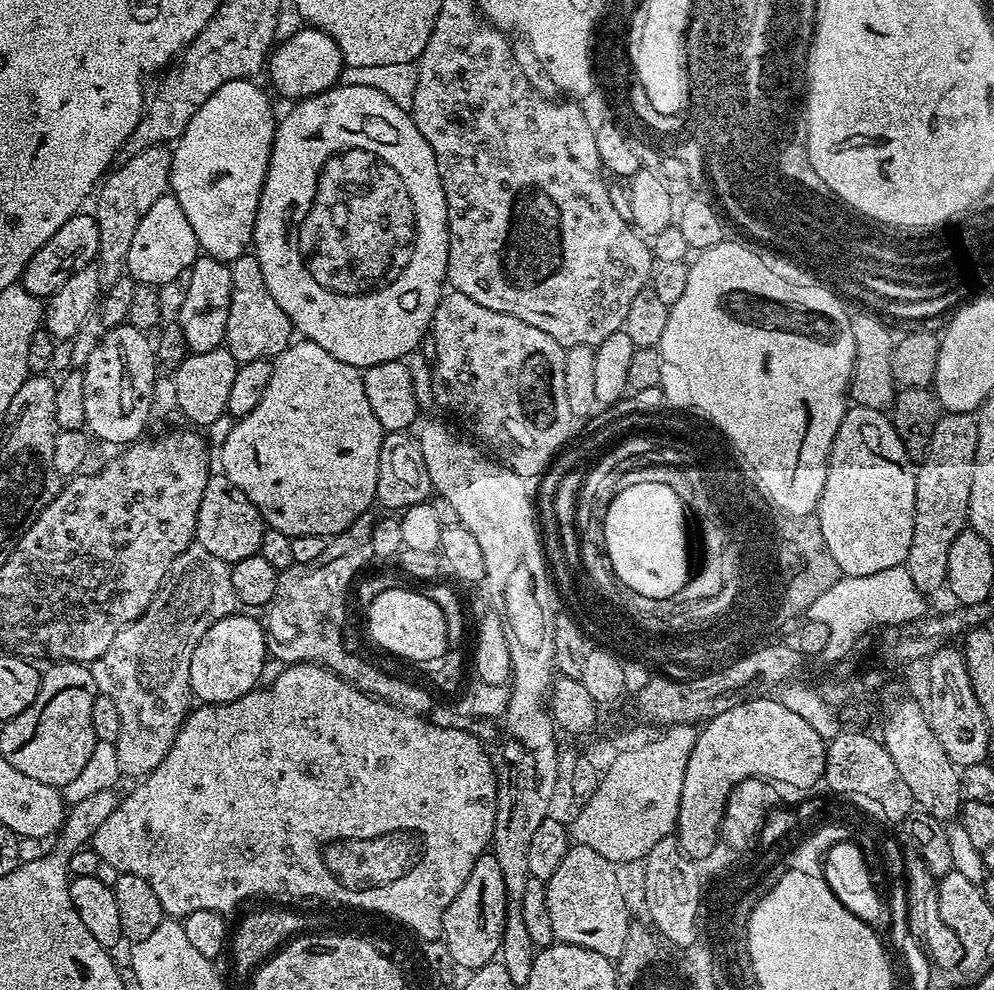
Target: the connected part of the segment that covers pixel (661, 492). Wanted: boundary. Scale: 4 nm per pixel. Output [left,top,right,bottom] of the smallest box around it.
[606,478,684,598]

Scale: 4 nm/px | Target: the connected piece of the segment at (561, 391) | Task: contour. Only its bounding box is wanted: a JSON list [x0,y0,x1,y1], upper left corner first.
[430,291,574,478]

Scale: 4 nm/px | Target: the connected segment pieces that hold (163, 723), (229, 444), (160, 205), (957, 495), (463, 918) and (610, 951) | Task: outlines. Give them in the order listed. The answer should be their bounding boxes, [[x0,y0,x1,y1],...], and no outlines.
[[90,542,238,778],[218,339,386,538],[127,194,198,286],[906,412,978,594],[442,854,507,970],[545,843,630,961]]

